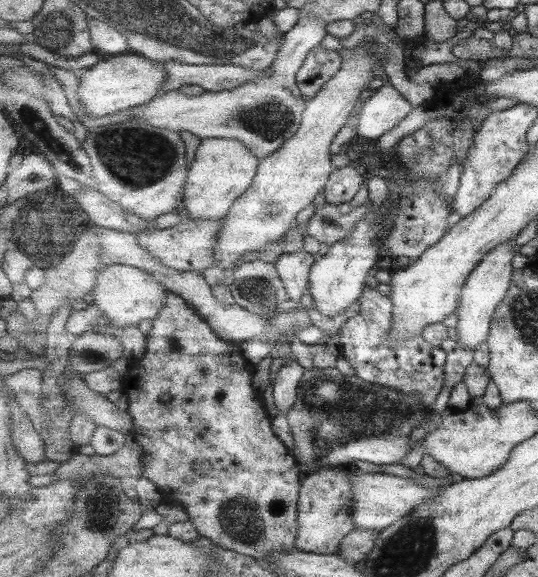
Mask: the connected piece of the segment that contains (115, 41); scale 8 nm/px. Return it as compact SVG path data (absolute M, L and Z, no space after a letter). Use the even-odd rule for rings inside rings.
M91 17L90 25L92 26L92 37L97 52L101 52L107 57L128 55L132 52L127 36L112 23Z

